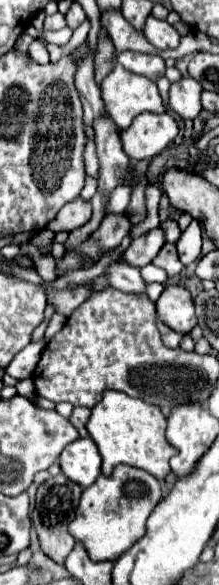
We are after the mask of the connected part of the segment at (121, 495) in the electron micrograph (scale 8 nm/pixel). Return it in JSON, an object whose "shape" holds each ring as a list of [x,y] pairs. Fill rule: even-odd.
{"shape":[[[115,466],[111,476],[99,476],[91,486],[83,488],[75,518],[69,522],[69,532],[83,542],[91,560],[117,560],[137,540],[145,536],[145,524],[153,508],[161,500],[161,486],[155,476],[131,466]]]}

